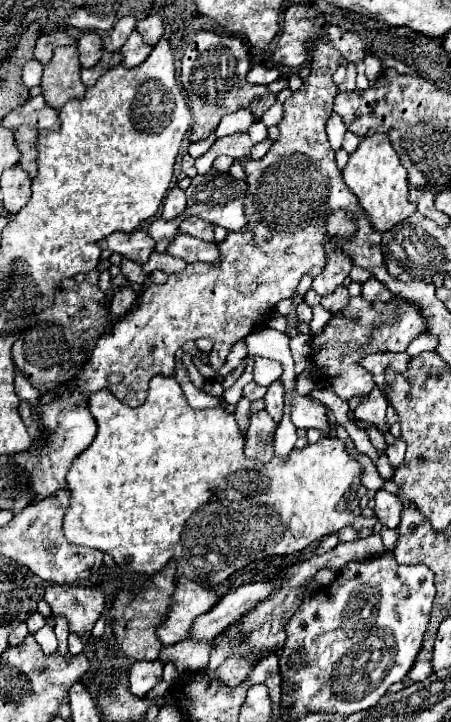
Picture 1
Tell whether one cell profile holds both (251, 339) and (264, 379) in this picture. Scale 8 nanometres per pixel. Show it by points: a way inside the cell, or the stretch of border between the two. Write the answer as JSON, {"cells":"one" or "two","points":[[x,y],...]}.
{"cells":"two","points":[[255,357],[263,356],[280,362],[283,368],[281,379]]}

